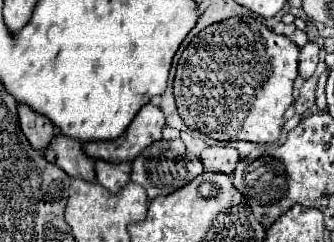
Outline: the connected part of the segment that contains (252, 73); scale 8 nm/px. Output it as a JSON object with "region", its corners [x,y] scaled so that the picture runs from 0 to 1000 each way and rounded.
{"region":[[[689,70],[599,128],[557,211],[545,211],[527,277],[521,401],[557,525],[587,533],[647,583],[832,583],[850,517],[850,459],[874,434],[880,318],[892,310],[892,194],[850,145],[826,145],[766,70]]]}

